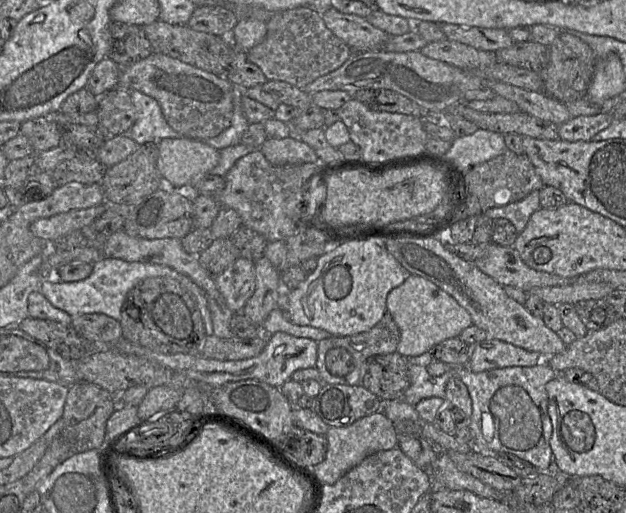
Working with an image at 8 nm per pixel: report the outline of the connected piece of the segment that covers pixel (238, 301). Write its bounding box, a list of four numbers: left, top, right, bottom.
[214,257,256,313]

